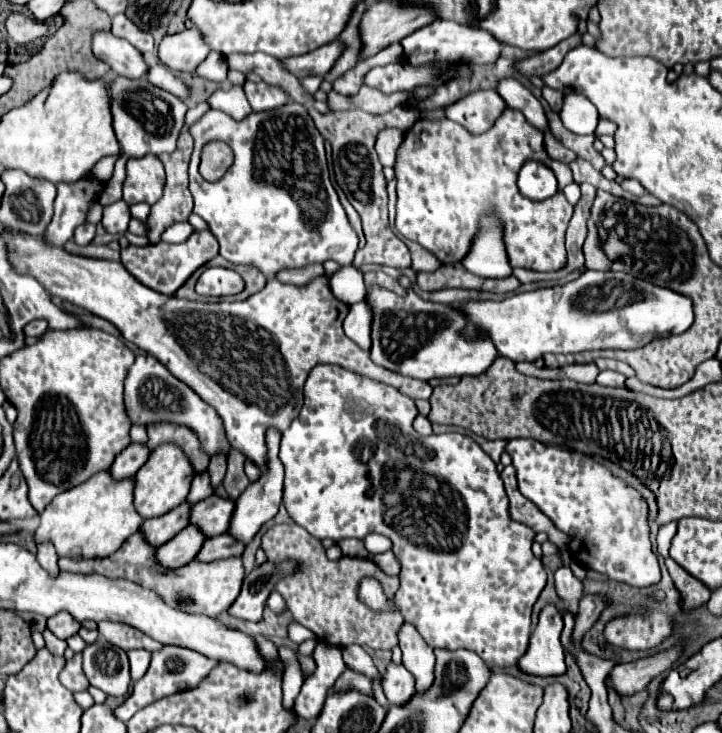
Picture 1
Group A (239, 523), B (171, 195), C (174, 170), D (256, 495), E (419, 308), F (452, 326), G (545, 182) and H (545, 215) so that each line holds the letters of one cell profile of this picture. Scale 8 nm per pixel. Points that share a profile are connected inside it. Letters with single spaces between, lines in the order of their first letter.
A D
B C
E F
G
H

